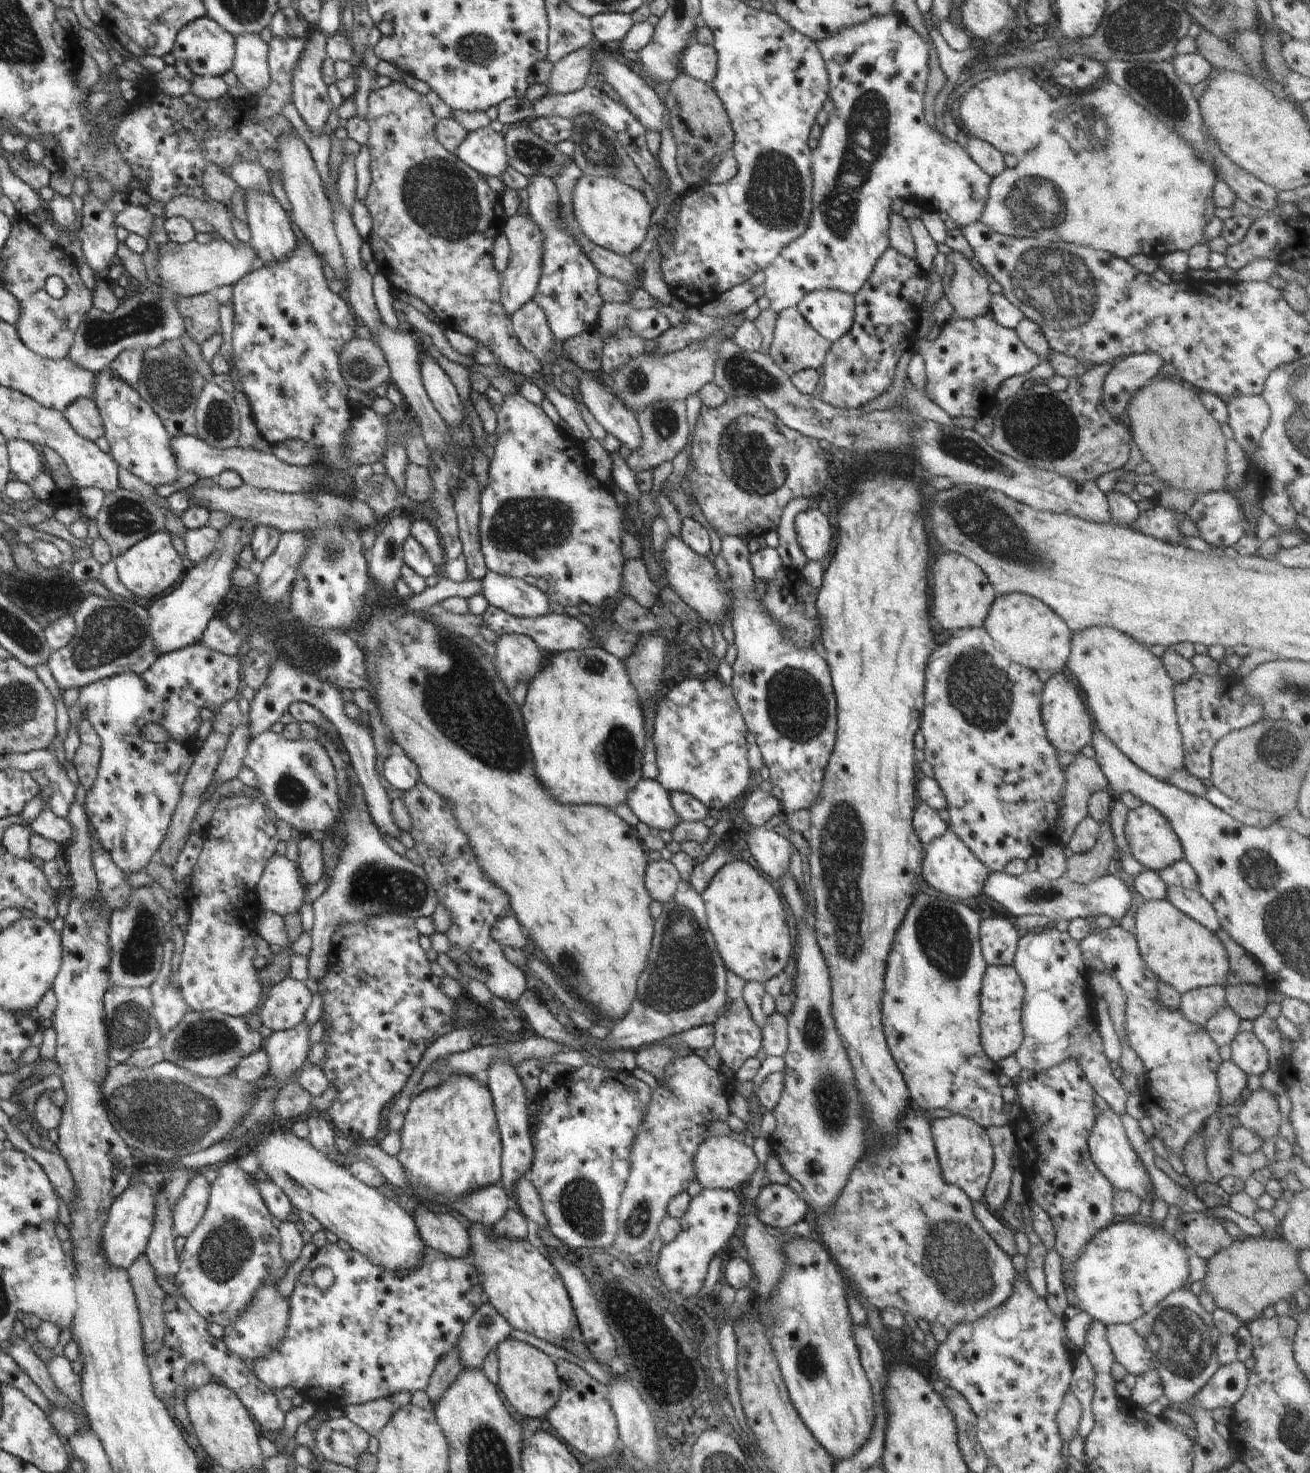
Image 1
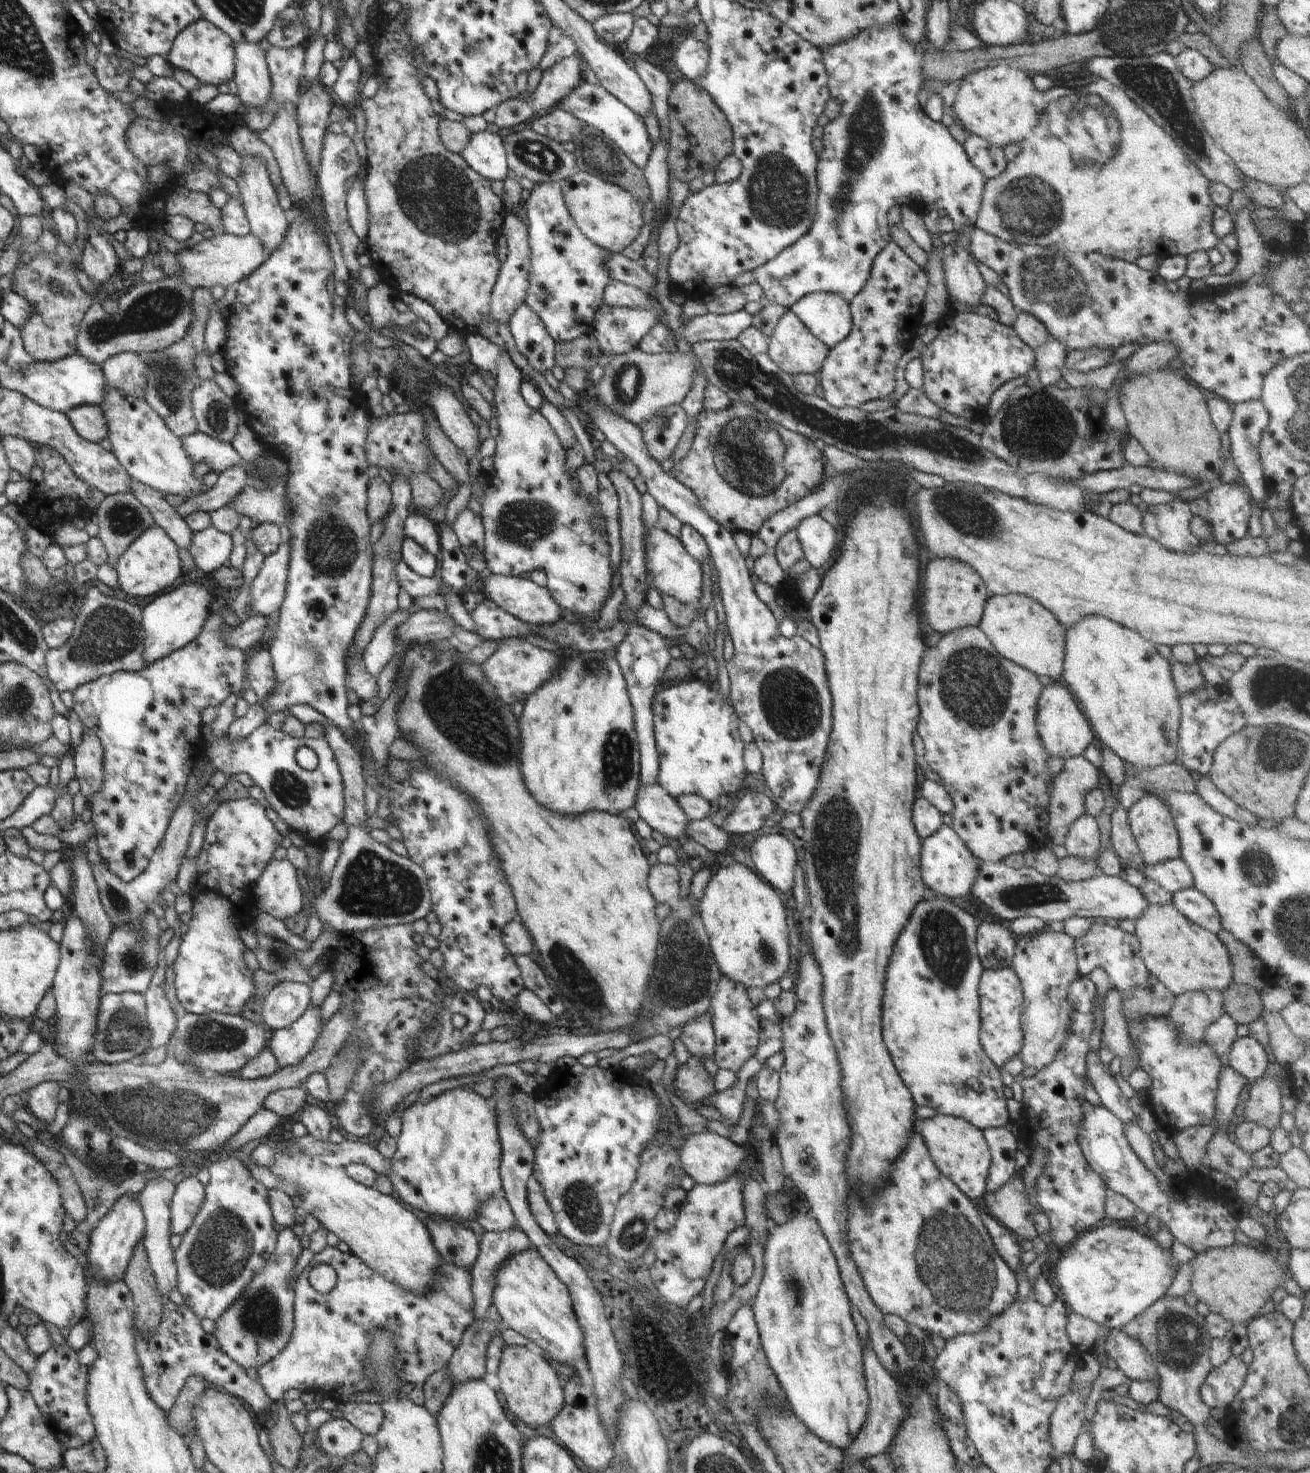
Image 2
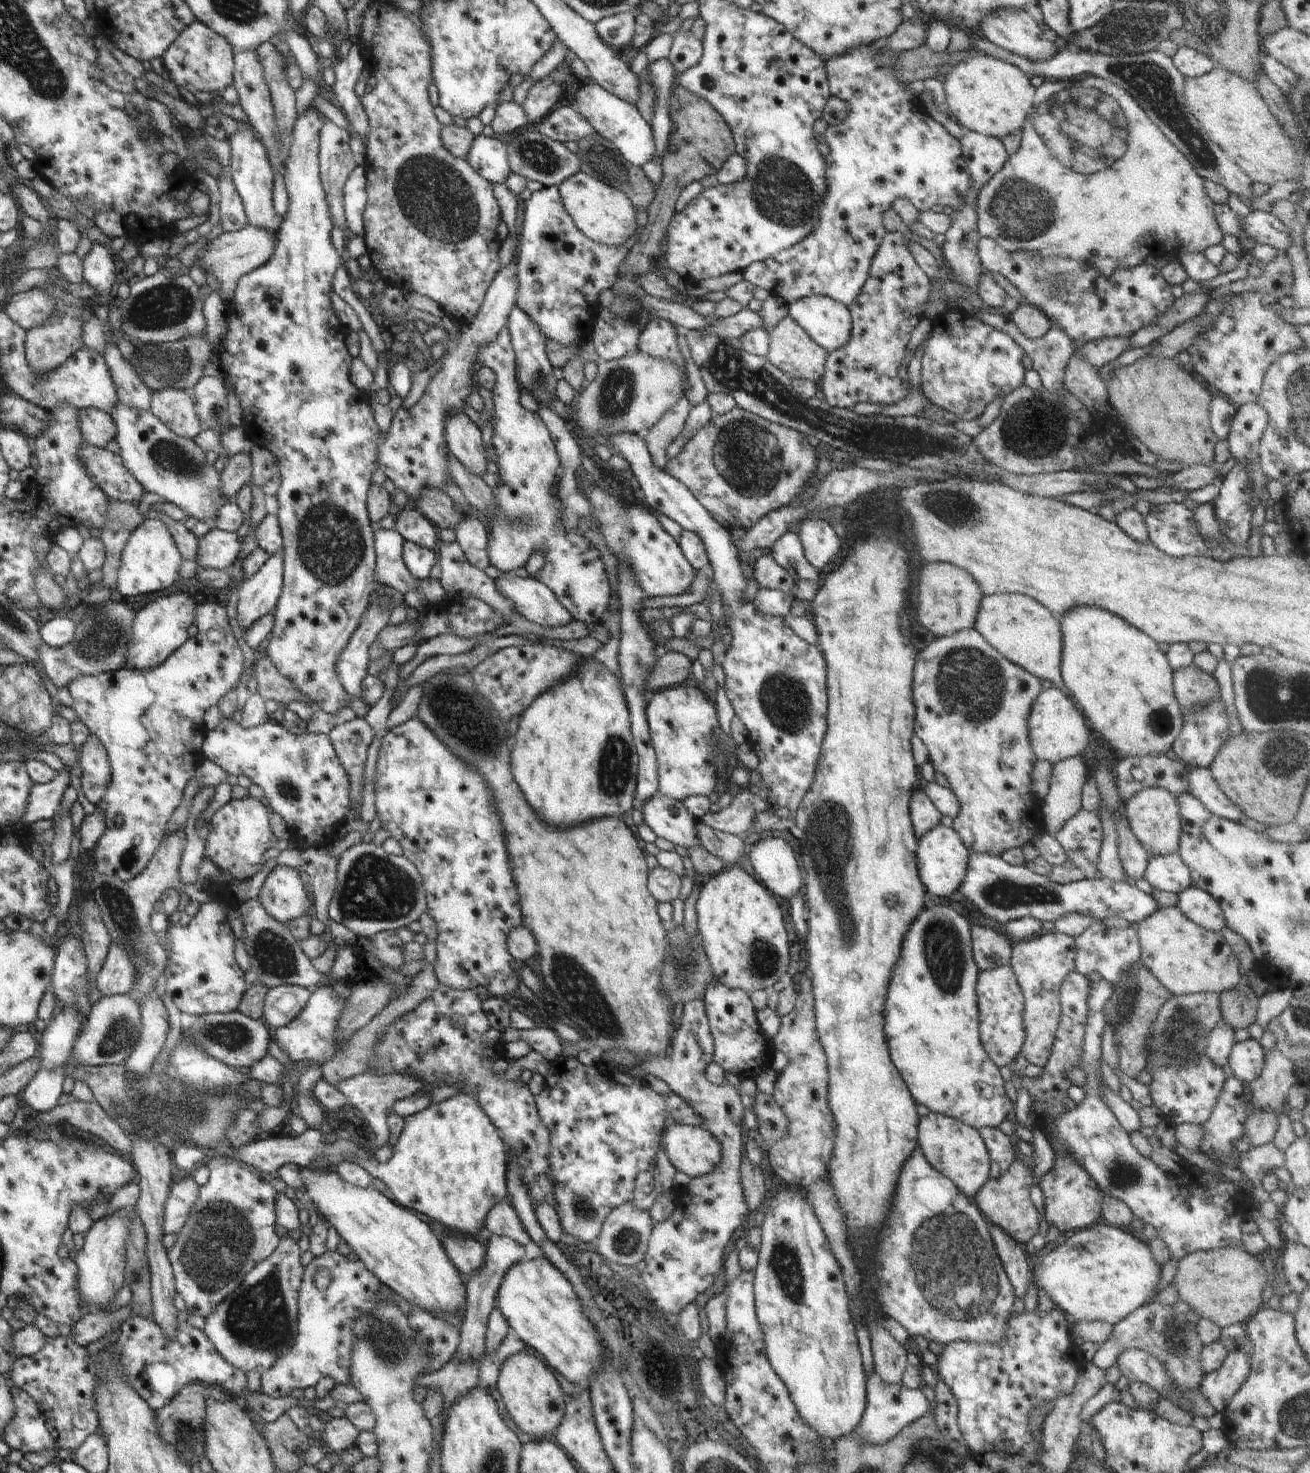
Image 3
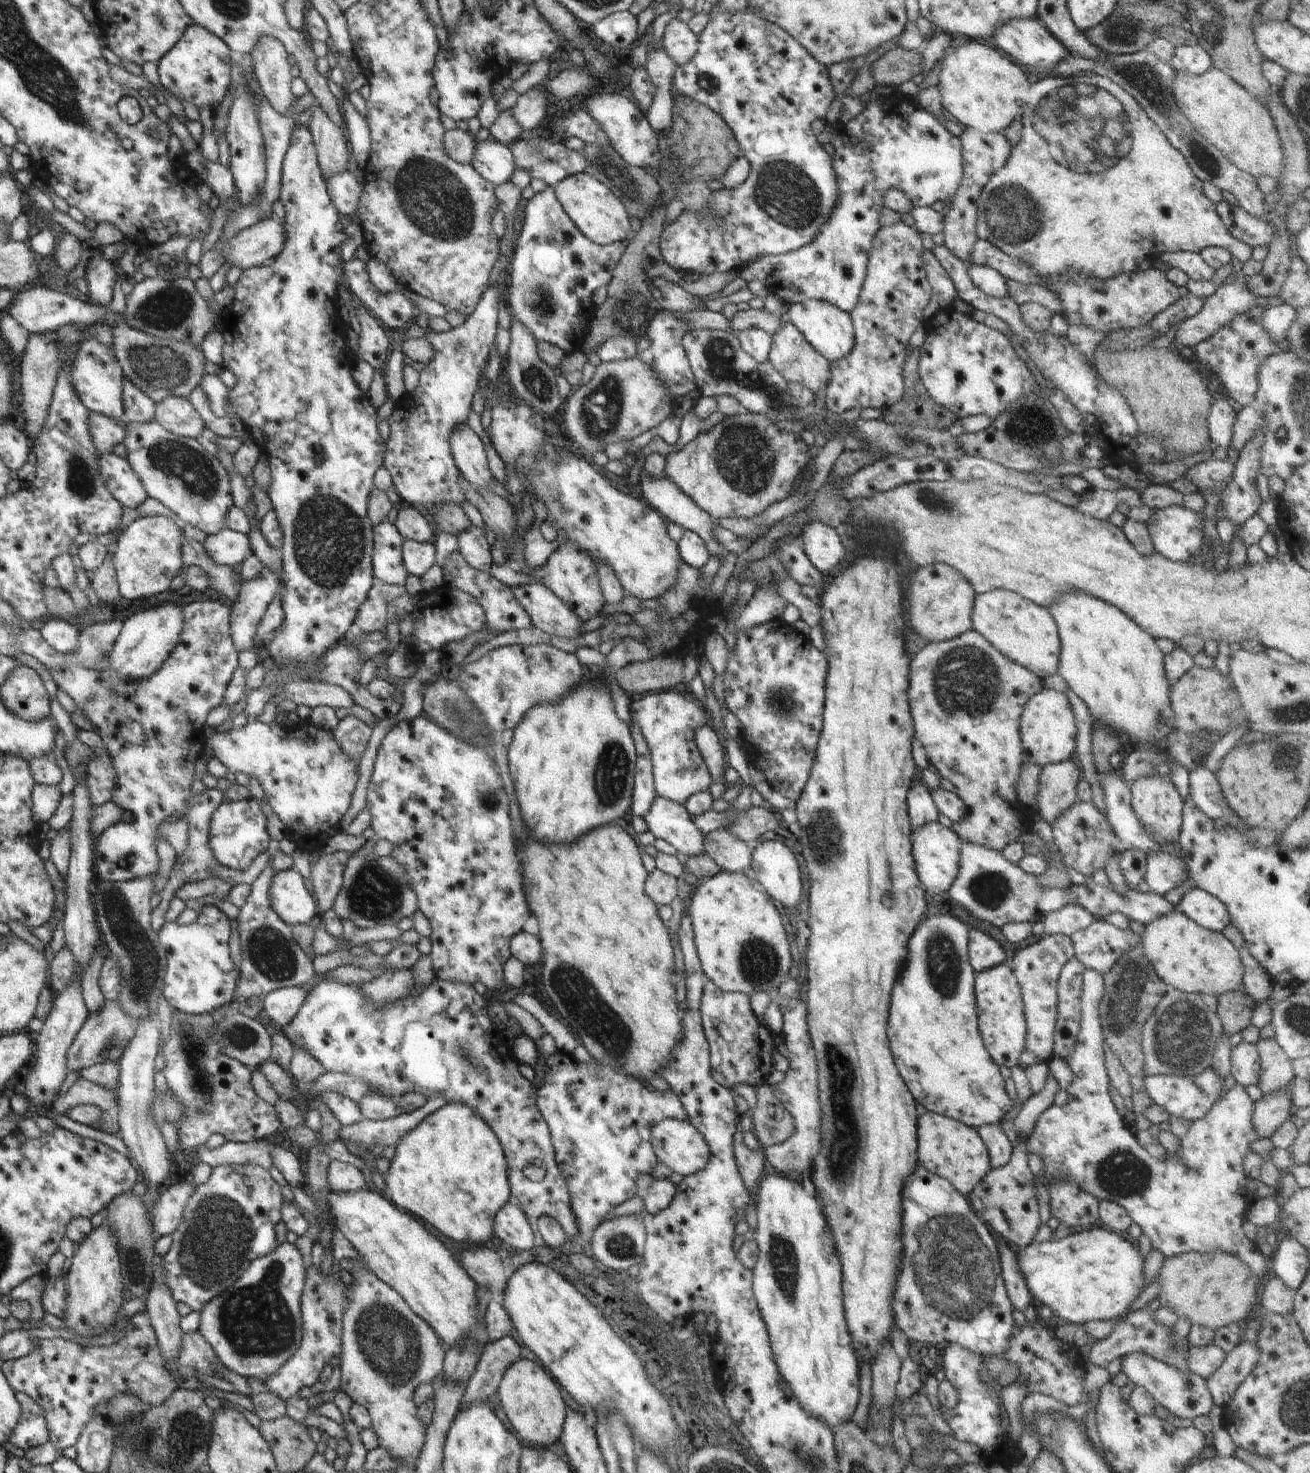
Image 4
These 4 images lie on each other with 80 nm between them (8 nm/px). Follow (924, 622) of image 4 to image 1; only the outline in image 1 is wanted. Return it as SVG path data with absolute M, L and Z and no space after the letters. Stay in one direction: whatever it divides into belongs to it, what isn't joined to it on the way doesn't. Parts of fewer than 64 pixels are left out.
M944 552L936 558L934 566L934 588L932 588L932 614L938 618L940 626L946 630L982 627L988 616L990 607L997 597L994 587L986 580L986 574L976 568L966 556Z

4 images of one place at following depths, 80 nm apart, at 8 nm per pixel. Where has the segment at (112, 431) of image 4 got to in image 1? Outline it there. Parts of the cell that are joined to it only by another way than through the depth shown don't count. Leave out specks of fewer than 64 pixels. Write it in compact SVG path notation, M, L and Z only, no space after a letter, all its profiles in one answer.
M76 399L61 413L80 436L91 441L105 436L105 428L98 407L92 399Z

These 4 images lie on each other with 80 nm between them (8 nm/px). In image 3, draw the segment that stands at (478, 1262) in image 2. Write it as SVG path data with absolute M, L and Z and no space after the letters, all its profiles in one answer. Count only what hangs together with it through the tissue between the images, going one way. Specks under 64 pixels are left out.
M485 1234L482 1237L485 1245L484 1264L470 1276L466 1277L465 1317L461 1326L460 1344L452 1359L478 1359L485 1354L485 1334L491 1312L496 1308L497 1292L505 1271L516 1264L525 1255L525 1249L510 1237Z

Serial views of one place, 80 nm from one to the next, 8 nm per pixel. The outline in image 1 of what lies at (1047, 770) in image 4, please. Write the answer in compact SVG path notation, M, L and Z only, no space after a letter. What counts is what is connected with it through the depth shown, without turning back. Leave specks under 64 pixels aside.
M1088 751L1078 753L1065 773L1064 807L1059 810L1056 827L1057 843L1064 847L1072 838L1076 826L1089 815L1091 794L1110 789L1102 769Z

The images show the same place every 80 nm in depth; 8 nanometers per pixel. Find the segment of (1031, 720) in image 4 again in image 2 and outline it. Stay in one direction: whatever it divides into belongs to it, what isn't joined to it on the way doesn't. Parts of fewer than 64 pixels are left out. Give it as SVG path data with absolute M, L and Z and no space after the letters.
M1058 681L1043 687L1037 706L1036 724L1049 756L1067 759L1082 754L1092 754L1093 746L1097 742L1096 734L1076 696Z

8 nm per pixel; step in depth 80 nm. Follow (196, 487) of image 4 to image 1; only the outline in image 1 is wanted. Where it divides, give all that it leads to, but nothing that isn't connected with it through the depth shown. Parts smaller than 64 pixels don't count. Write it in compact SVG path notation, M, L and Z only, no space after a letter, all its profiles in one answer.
M110 367L95 373L91 399L98 407L110 445L109 453L120 467L153 487L172 484L180 478L179 465L170 448L171 434L152 407L124 379L118 378Z

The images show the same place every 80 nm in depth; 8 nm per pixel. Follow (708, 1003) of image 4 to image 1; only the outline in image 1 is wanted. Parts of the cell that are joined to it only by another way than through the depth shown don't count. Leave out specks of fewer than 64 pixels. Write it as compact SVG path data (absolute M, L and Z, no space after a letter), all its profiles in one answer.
M727 971L727 995L729 1002L725 1007L725 1012L713 1022L715 1028L714 1047L720 1054L721 1065L728 1066L730 1070L736 1073L741 1066L750 1057L756 1057L758 1050L761 1048L763 1034L752 1019L752 1014L749 1011L746 1001L742 997L742 988L746 984L741 976L736 976L733 972Z

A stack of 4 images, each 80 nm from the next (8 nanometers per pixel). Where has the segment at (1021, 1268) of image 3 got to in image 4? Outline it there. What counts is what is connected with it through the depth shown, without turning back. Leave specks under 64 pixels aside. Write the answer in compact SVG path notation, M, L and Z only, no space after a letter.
M999 1238L997 1240L1006 1296L1008 1296L1013 1309L1024 1312L1028 1306L1034 1303L1034 1299L1030 1294L1030 1290L1028 1290L1028 1286L1026 1286L1026 1280L1024 1280L1022 1272L1020 1272L1020 1264L1018 1264L1018 1258L1016 1258L1015 1248Z

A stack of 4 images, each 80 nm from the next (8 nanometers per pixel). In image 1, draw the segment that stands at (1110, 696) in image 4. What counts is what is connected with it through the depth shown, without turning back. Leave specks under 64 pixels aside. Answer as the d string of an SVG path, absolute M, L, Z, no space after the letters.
M1090 627L1073 633L1066 673L1078 686L1094 723L1138 768L1161 781L1185 769L1183 738L1175 707L1175 680L1145 645L1112 627Z

